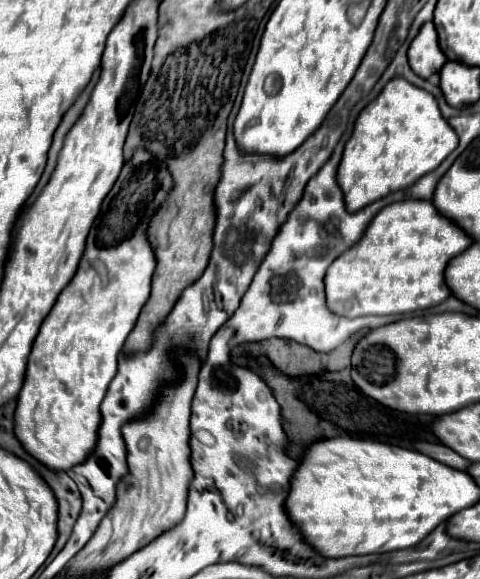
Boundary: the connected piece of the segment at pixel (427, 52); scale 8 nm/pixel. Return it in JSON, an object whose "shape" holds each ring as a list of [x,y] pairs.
{"shape":[[[426,22],[420,28],[420,34],[412,40],[408,50],[408,60],[412,70],[420,78],[430,78],[432,74],[440,72],[440,68],[446,64],[446,56],[438,46],[436,26],[432,22]]]}

